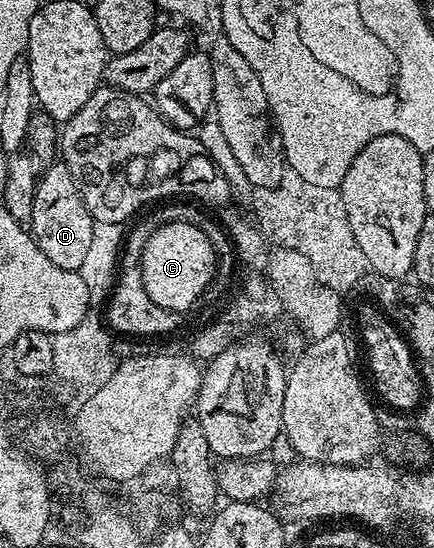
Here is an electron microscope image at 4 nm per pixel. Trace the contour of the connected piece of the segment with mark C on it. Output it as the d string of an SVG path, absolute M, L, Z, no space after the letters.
M169 221L159 228L154 235L149 239L149 243L143 252L143 266L141 267L141 275L145 279L145 291L149 291L149 299L153 299L153 303L157 303L157 307L165 307L170 313L180 315L186 314L186 309L191 309L199 301L199 296L207 289L207 284L211 281L211 276L215 273L215 249L211 246L211 241L207 238L208 230L202 225L194 225L188 221Z

